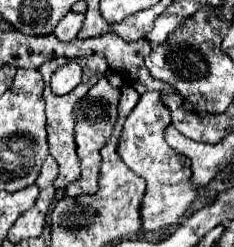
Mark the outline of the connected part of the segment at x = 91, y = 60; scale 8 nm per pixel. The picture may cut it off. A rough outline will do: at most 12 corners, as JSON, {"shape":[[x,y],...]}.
{"shape":[[103,55],[75,59],[83,67],[79,99],[109,69]]}

